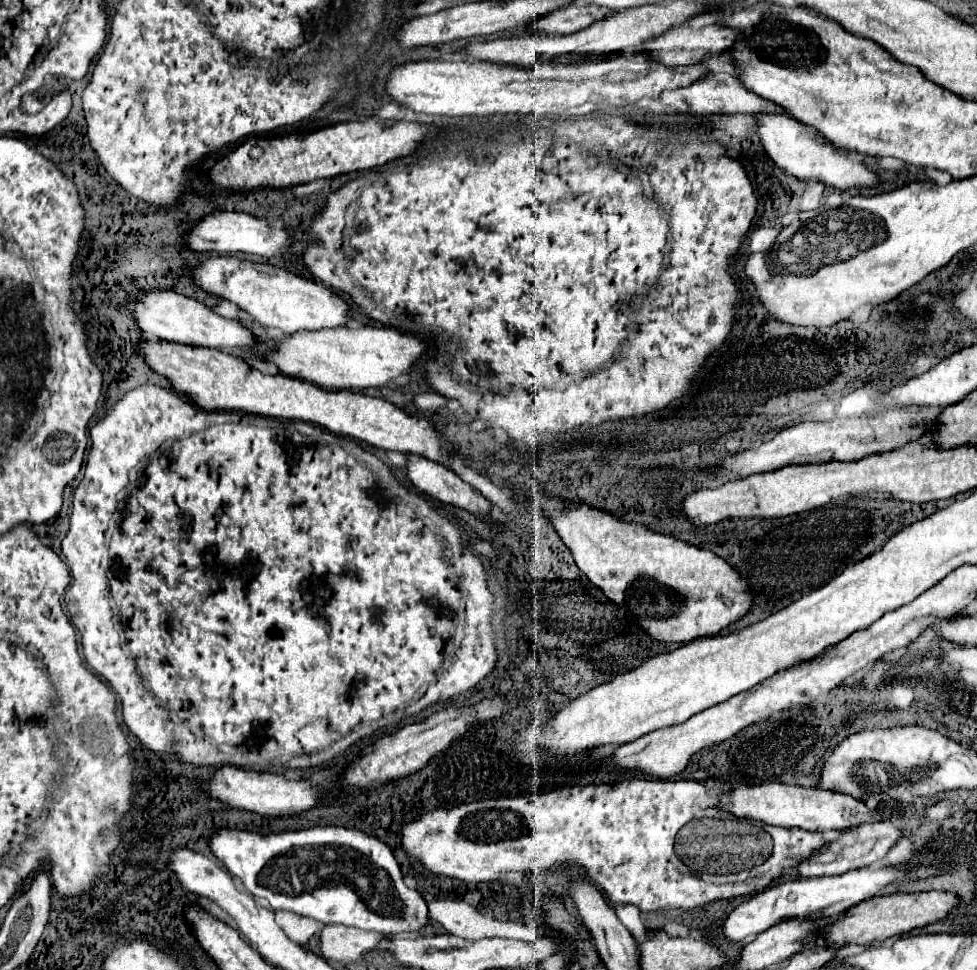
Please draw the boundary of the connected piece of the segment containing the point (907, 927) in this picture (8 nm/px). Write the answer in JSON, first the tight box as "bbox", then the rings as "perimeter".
{"bbox":[825,892,959,946],"perimeter":[[[915,892],[915,894],[891,894],[875,896],[863,900],[861,904],[849,908],[845,914],[837,916],[829,928],[825,928],[825,942],[847,946],[847,944],[869,944],[873,940],[887,940],[893,936],[907,934],[915,928],[935,924],[947,918],[947,914],[959,904],[959,896],[953,892]]]}

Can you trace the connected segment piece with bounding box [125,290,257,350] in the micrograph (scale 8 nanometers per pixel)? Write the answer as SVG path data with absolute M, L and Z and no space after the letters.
M155 290L155 292L143 292L139 296L137 304L125 306L133 312L135 322L147 336L157 336L167 342L177 342L185 346L203 346L203 348L229 348L229 350L243 350L253 348L257 344L257 338L253 332L243 326L237 320L227 320L219 314L215 314L205 304L191 300L187 296L181 296L173 290Z

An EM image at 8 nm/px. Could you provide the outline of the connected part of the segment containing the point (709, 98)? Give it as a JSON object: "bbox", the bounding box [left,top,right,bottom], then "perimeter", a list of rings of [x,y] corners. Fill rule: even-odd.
{"bbox":[659,72,785,116],"perimeter":[[[713,72],[709,80],[701,80],[701,84],[693,84],[693,88],[679,88],[673,92],[663,92],[659,98],[663,104],[675,106],[681,112],[697,114],[697,116],[709,116],[709,114],[785,114],[785,108],[779,104],[765,100],[745,88],[739,78],[725,74],[725,72]]]}

